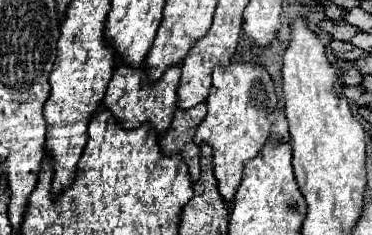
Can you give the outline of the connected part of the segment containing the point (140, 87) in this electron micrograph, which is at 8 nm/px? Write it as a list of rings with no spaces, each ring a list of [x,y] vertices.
[[[119,65],[113,73],[107,95],[103,99],[103,109],[111,111],[117,119],[119,127],[123,127],[123,129],[135,129],[135,127],[141,127],[143,123],[147,123],[147,125],[155,127],[155,131],[159,135],[163,135],[163,131],[167,131],[167,127],[171,125],[173,113],[177,109],[175,105],[177,105],[179,75],[181,75],[181,67],[173,65],[167,69],[167,73],[163,73],[163,77],[157,83],[149,85],[143,69],[131,69],[127,65]]]

